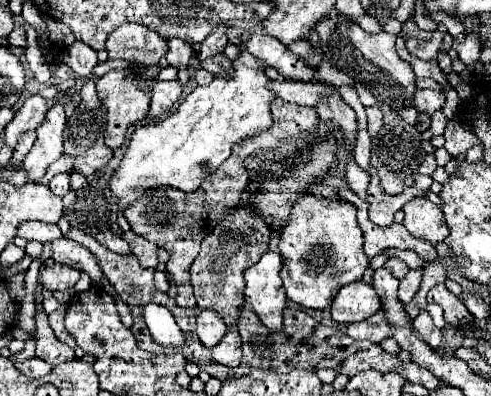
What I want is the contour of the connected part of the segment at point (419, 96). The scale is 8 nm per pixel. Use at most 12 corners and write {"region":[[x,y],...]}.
{"region":[[415,91],[415,109],[433,115],[445,103],[441,91]]}

